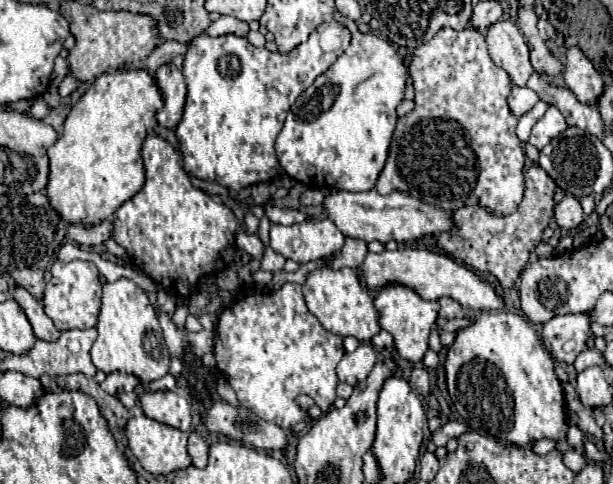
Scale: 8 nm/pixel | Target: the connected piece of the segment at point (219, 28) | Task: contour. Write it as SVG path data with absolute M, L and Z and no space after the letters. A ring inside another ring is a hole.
M220 17L218 21L214 21L214 23L206 29L206 33L212 35L212 37L226 35L226 33L236 33L236 35L246 37L248 31L250 31L250 29L248 29L248 23L238 21L238 19L234 19L234 17Z

